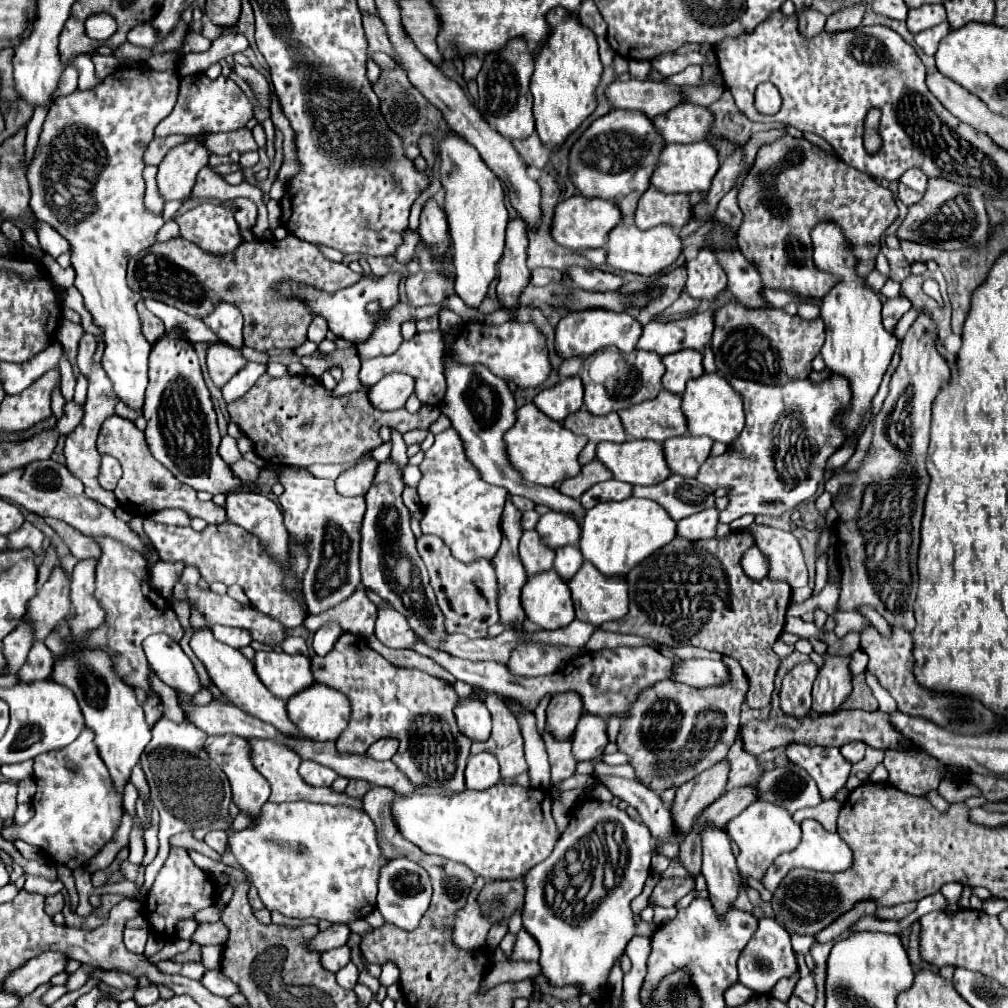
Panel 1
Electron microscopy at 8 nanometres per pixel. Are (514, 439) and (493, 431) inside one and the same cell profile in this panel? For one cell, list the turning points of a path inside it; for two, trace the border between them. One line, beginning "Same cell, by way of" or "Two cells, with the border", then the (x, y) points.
Two cells, with the border (518, 408), (515, 412), (516, 420), (513, 427), (507, 430), (503, 436), (509, 464), (527, 482), (548, 487), (557, 486)

